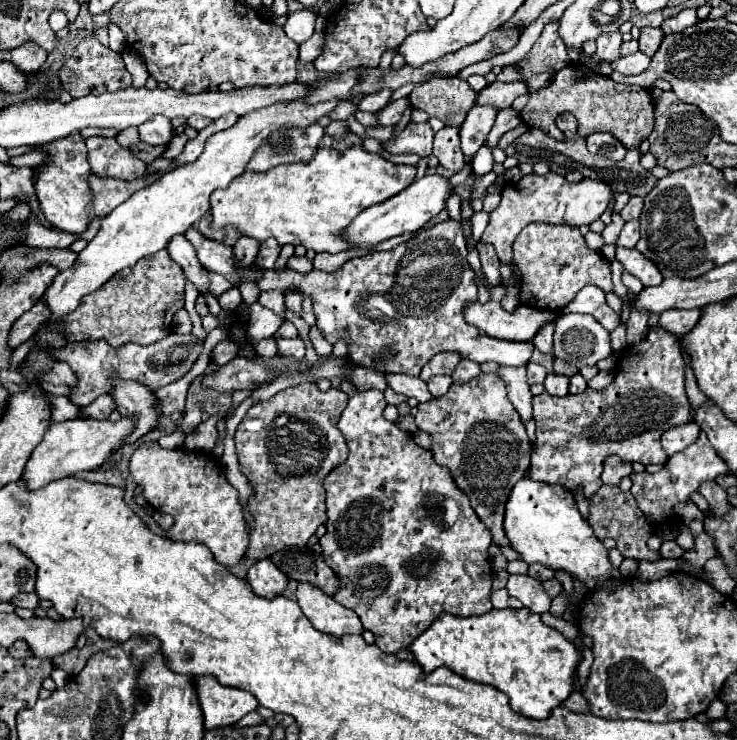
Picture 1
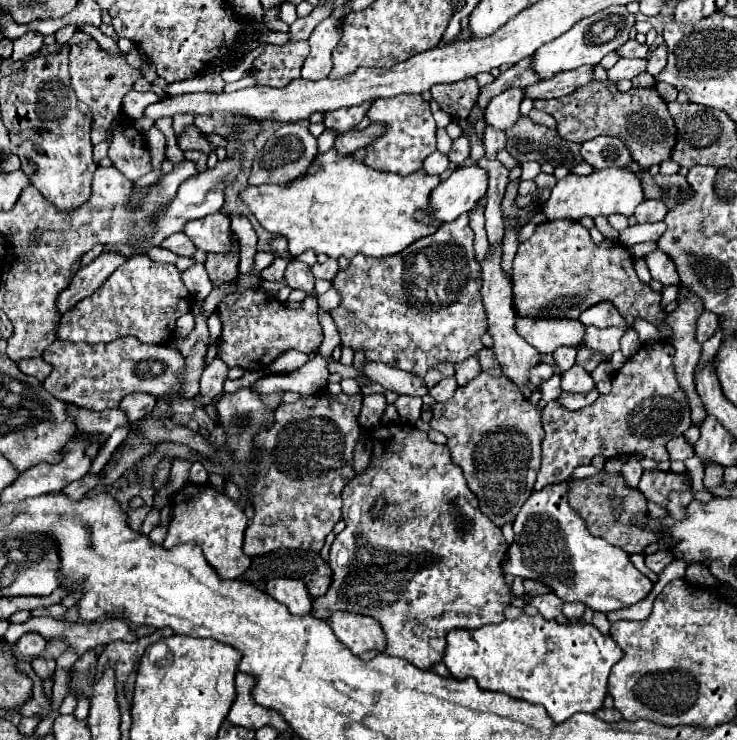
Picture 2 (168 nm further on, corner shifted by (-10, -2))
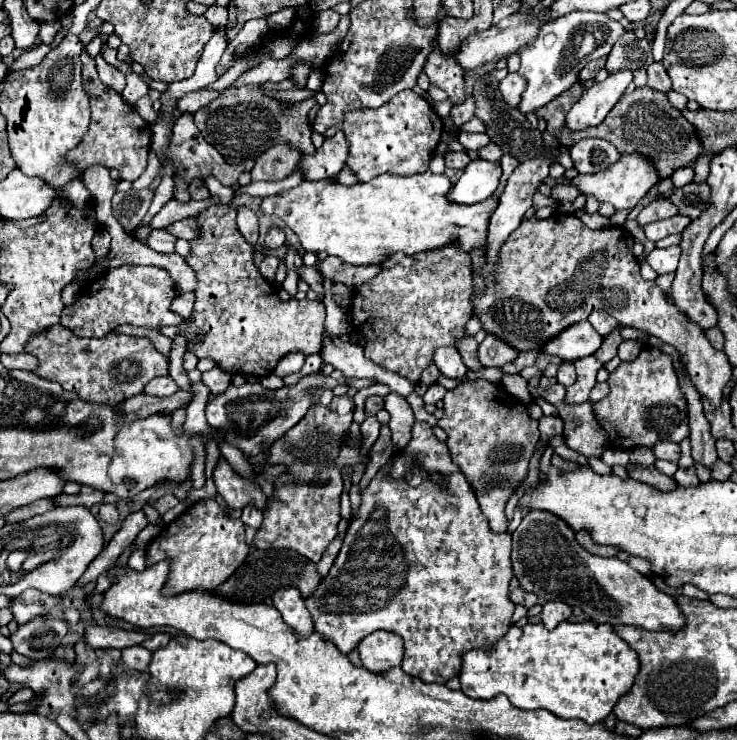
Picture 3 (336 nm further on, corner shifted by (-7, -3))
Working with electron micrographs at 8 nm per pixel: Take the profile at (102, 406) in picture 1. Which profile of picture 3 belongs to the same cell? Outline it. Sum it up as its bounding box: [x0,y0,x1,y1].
[143,375,179,397]

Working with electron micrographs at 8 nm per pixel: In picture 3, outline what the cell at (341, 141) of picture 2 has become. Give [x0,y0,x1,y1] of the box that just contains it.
[299,131,347,181]

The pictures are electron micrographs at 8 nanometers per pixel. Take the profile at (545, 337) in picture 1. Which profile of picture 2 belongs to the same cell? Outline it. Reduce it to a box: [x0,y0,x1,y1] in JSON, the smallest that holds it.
[554,348,576,372]

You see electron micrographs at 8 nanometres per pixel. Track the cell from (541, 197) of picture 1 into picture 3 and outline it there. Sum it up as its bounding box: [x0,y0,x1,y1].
[571,153,659,211]

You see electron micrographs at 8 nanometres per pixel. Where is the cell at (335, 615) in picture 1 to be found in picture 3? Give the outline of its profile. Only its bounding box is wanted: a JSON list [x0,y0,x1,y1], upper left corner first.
[357,631,403,673]

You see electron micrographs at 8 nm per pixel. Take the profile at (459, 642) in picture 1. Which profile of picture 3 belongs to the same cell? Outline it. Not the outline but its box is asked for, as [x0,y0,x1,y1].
[461,621,639,723]

